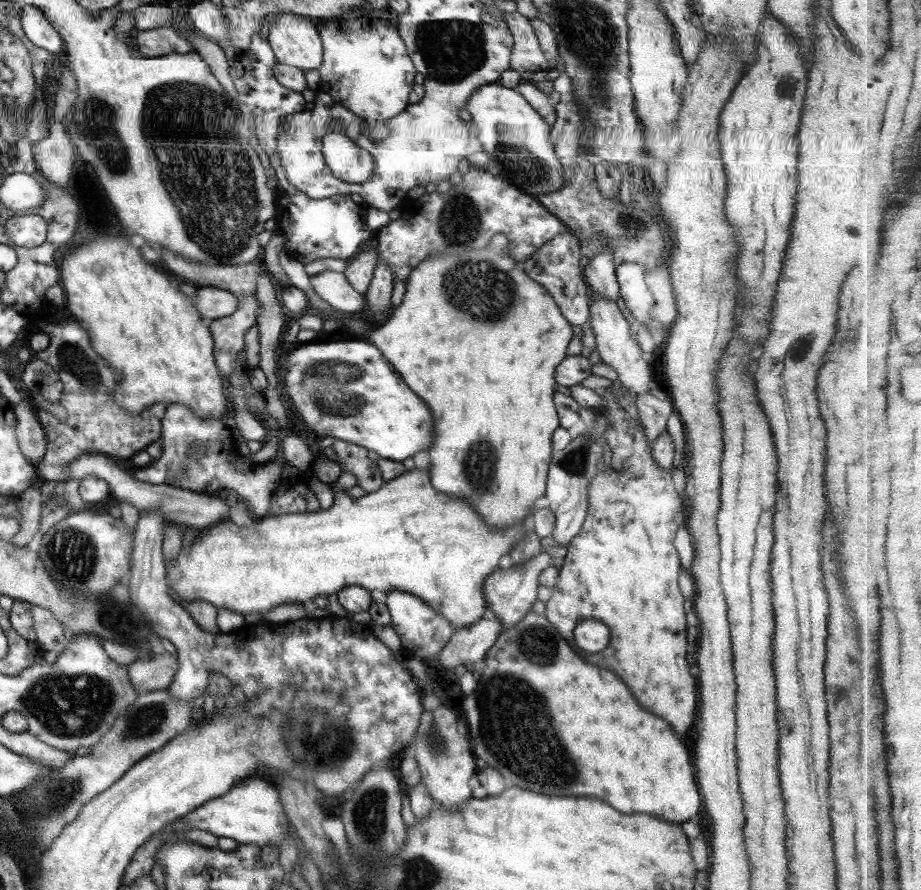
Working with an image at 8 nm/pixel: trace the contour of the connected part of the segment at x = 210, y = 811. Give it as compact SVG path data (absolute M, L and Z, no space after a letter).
M250 777L248 780L234 784L218 798L210 799L192 812L175 820L175 824L184 822L189 829L200 829L224 838L232 838L238 844L278 845L288 834L289 819L285 815L277 789L264 778Z

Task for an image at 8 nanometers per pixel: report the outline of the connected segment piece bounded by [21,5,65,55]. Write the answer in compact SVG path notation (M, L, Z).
M30 5L21 6L21 25L28 40L34 46L43 48L53 55L64 51L62 37L52 28L49 20L39 8Z

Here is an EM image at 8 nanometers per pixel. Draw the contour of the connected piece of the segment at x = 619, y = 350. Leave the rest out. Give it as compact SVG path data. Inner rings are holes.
M592 290L589 293L591 294L589 320L601 362L611 366L617 372L621 384L635 396L648 393L655 385L651 375L651 359L644 354L640 345L634 340L634 336L630 334L630 323L626 321L624 314L616 304L617 302L604 300L602 296L598 296L598 293L594 293Z

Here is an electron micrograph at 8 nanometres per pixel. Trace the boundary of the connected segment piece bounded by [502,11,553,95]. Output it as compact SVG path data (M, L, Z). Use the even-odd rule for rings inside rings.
M518 11L505 13L502 19L513 36L509 67L519 74L522 83L533 84L550 95L553 91L553 82L548 79L547 74L552 69L540 50L530 20Z

